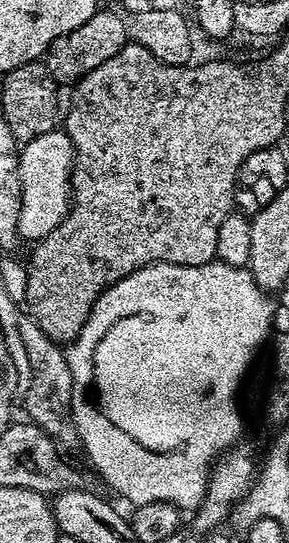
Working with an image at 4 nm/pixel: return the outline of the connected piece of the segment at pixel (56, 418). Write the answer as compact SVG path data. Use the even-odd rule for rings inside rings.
M28 315L19 319L19 335L23 339L31 366L31 383L23 386L25 409L29 412L28 420L53 438L62 450L69 451L72 445L78 444L78 440L69 407L73 398L73 380L66 350L58 342L52 341L47 331L43 331L43 327L39 327L39 323L35 323L35 319Z

